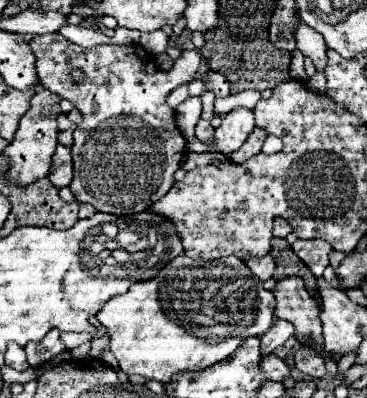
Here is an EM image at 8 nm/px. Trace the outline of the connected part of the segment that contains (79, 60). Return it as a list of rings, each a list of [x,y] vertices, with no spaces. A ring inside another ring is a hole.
[[[55,33],[33,37],[29,45],[37,57],[37,73],[41,77],[41,85],[69,99],[83,115],[81,125],[73,133],[75,143],[71,147],[75,177],[69,189],[73,191],[75,199],[79,203],[93,205],[97,211],[115,215],[133,215],[149,209],[173,187],[173,175],[181,167],[181,159],[185,155],[185,137],[175,125],[175,113],[167,105],[167,95],[177,85],[195,77],[201,65],[199,51],[183,51],[173,69],[161,71],[157,69],[153,55],[149,55],[141,45],[97,45],[91,49],[81,49],[79,45],[67,41],[63,35]],[[73,69],[85,71],[87,79],[75,83],[71,79]]]

